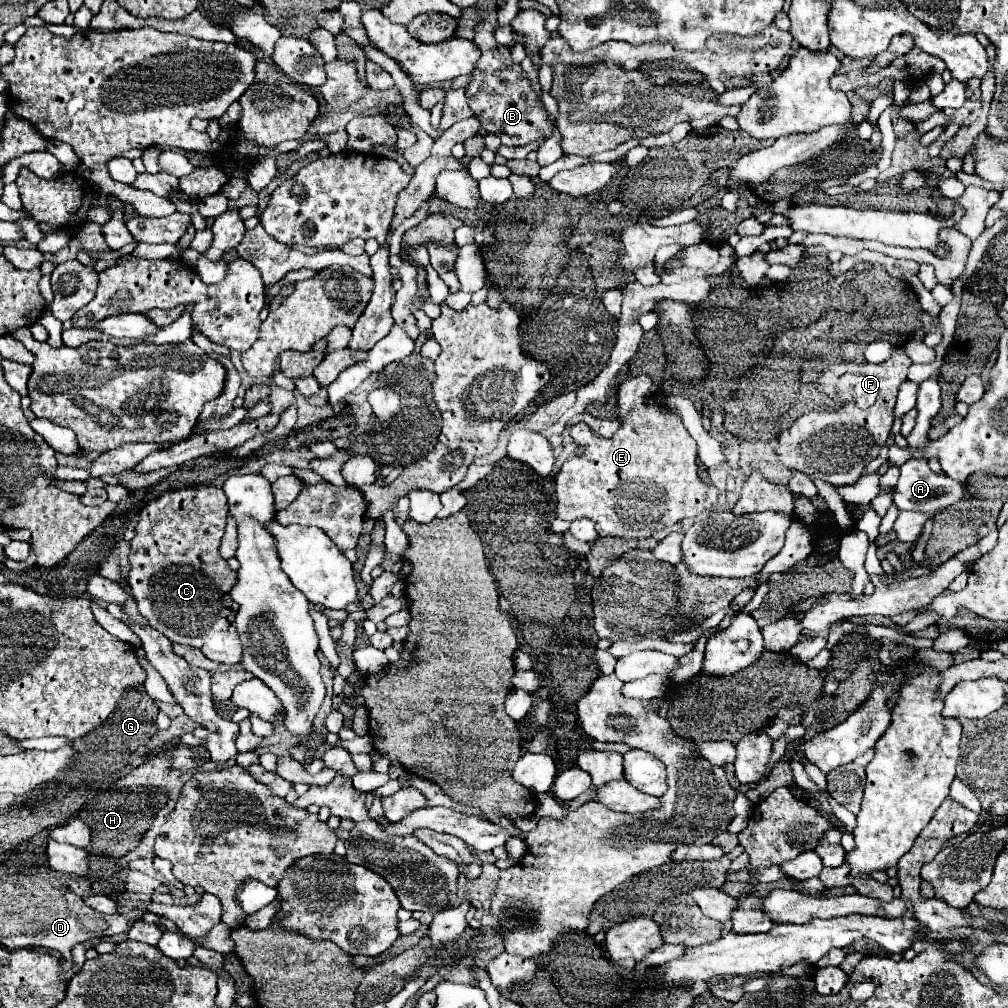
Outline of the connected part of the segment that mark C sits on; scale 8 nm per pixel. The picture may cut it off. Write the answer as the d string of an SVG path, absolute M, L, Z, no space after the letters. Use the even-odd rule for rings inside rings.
M217 486L173 490L157 500L151 500L141 510L139 522L135 526L135 538L131 540L129 552L131 570L127 574L127 584L131 586L139 614L149 622L149 626L165 634L171 642L195 646L207 658L235 666L241 660L241 642L235 630L237 604L227 598L229 590L233 588L235 572L219 554L219 542L227 524L227 512L227 496Z

